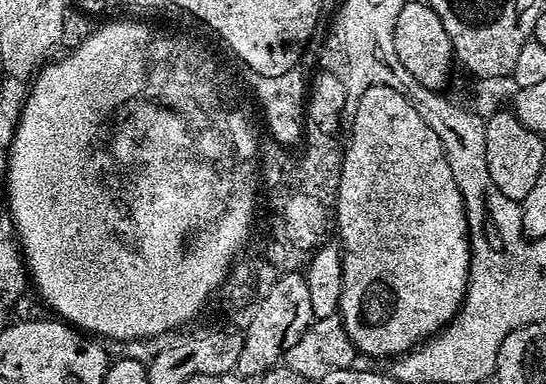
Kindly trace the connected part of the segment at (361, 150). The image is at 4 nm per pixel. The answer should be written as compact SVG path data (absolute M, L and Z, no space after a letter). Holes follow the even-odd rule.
M370 86L359 97L357 112L350 115L349 121L351 121L351 139L345 142L345 149L342 151L343 166L340 169L339 191L336 192L333 203L333 226L334 229L335 226L339 229L337 246L342 251L343 260L343 275L341 276L341 292L337 317L343 323L349 340L360 355L368 354L371 358L395 358L398 354L405 353L406 350L408 352L414 351L416 347L426 342L428 338L438 335L439 331L447 323L455 319L456 312L459 311L459 307L463 304L463 298L467 295L467 279L471 277L471 239L467 228L467 209L463 206L463 197L457 188L457 180L453 180L453 171L449 168L449 160L445 156L445 148L441 144L441 140L437 140L437 132L433 132L433 128L429 128L429 124L425 124L425 120L421 120L421 115L417 112L417 108L413 108L413 104L409 104L409 100L405 100L405 96L401 96L401 92L393 92L393 88L385 88L384 86ZM373 278L389 280L389 284L397 292L399 304L397 304L395 318L391 318L391 322L387 326L363 330L361 324L357 324L357 318L355 318L357 308L355 306L357 306L357 298L365 290L365 284L369 280L373 280Z

